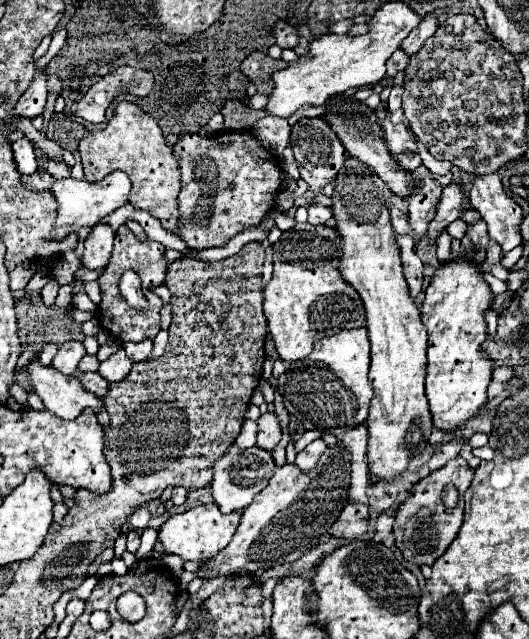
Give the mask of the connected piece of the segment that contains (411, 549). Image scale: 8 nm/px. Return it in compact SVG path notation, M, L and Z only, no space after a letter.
M455 458L447 466L431 472L427 478L419 480L411 488L411 496L397 508L395 522L393 522L393 536L395 536L395 546L399 548L401 556L415 564L415 566L433 566L439 556L445 554L449 544L455 540L459 534L459 528L463 524L463 500L455 508L445 508L441 502L441 492L447 484L453 484L459 490L459 498L463 498L463 492L469 488L473 480L475 470L469 468L467 460Z

